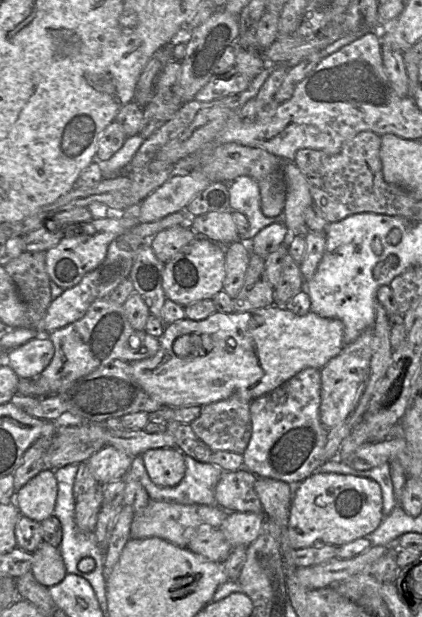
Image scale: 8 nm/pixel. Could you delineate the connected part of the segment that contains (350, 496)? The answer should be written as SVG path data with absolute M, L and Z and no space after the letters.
M315 471L294 486L289 523L290 549L329 544L341 546L366 537L383 520L380 485L366 477Z

